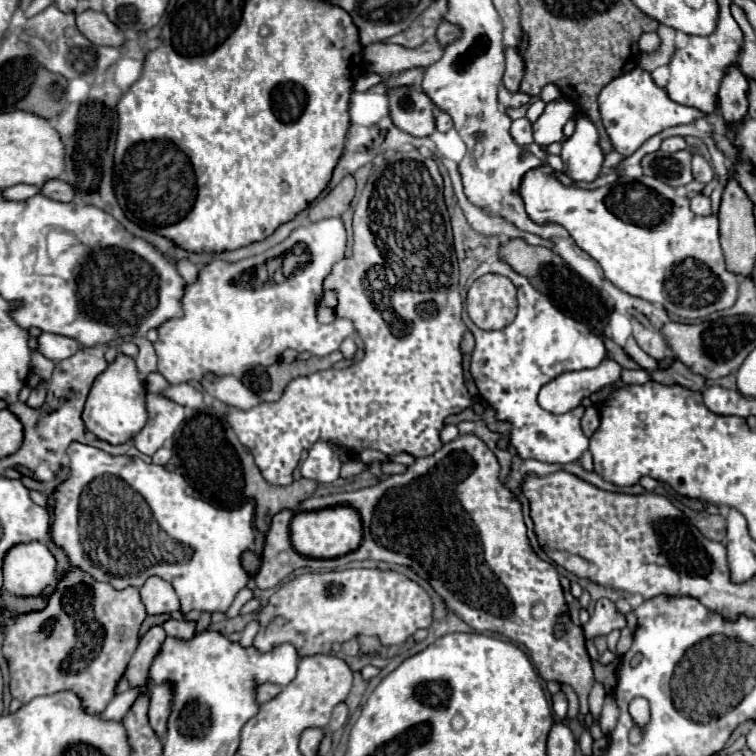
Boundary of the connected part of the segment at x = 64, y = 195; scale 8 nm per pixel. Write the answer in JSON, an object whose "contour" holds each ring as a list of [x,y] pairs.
{"contour":[[[60,179],[48,181],[42,187],[42,193],[54,201],[64,201],[64,203],[74,201],[74,189],[70,189],[70,185],[66,185],[66,181],[60,181]]]}

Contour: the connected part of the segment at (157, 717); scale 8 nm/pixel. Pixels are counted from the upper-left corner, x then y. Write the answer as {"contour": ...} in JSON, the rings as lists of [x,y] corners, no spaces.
{"contour":[[[154,685],[150,689],[148,719],[150,719],[150,727],[156,731],[156,735],[160,739],[164,739],[164,735],[166,735],[166,721],[170,715],[170,703],[172,703],[170,685]]]}

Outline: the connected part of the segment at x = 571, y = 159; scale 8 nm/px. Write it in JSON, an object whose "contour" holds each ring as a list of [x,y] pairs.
{"contour":[[[576,117],[576,129],[572,137],[564,141],[560,157],[564,161],[566,173],[574,181],[594,181],[598,177],[604,153],[600,149],[598,131],[588,117]]]}

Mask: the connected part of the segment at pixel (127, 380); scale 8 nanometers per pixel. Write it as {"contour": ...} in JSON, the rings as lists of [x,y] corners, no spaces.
{"contour":[[[118,353],[118,357],[108,365],[104,373],[94,379],[90,397],[86,399],[82,421],[86,421],[86,431],[94,433],[98,439],[110,445],[128,443],[134,433],[140,433],[148,421],[146,413],[146,389],[138,377],[134,359]]]}

